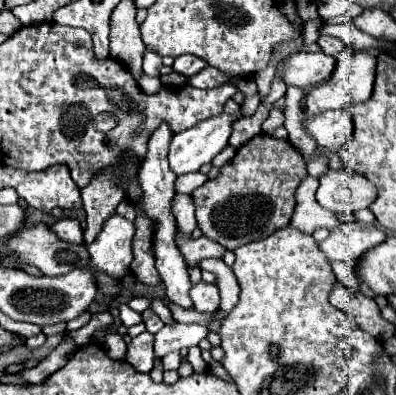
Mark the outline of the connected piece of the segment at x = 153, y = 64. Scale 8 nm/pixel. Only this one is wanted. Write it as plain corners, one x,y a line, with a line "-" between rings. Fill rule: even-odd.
147,48
147,50
145,50
145,56
143,56
143,72
149,74
149,76
155,76
155,78
157,78
161,66
163,66
161,56
159,56
155,50

